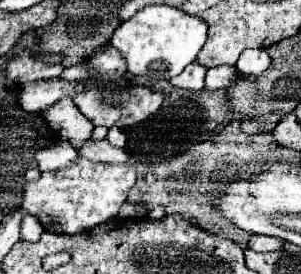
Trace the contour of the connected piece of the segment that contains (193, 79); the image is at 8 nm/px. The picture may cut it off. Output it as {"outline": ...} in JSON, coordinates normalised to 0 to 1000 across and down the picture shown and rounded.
{"outline":[[[638,226],[638,234],[625,234],[625,241],[611,248],[605,270],[565,285],[565,307],[591,314],[591,321],[611,321],[611,328],[651,336],[651,328],[671,328],[671,321],[678,321],[684,263],[691,263],[684,241],[671,241],[671,234],[658,234],[658,226]]]}

